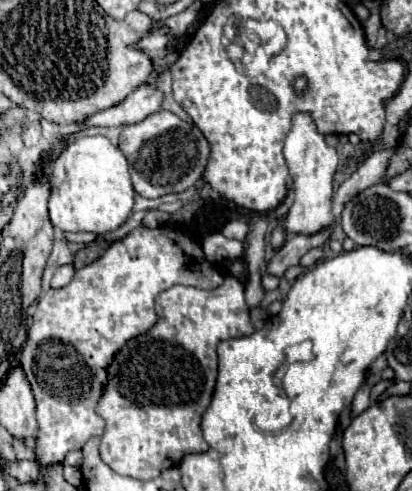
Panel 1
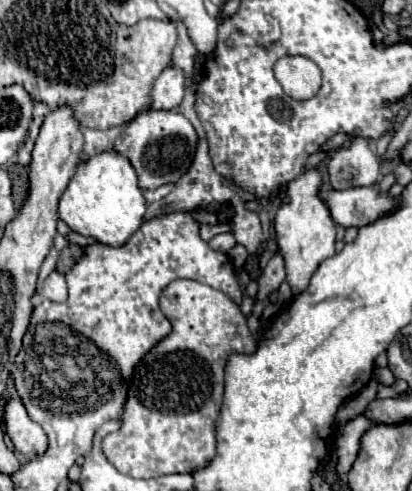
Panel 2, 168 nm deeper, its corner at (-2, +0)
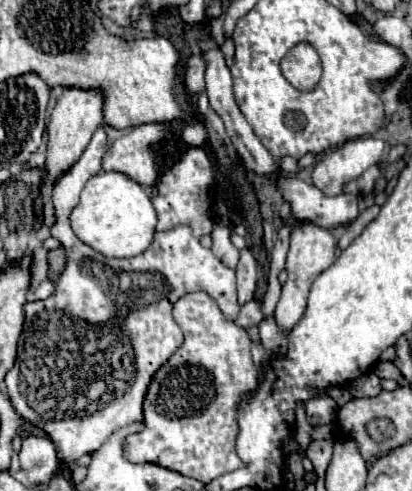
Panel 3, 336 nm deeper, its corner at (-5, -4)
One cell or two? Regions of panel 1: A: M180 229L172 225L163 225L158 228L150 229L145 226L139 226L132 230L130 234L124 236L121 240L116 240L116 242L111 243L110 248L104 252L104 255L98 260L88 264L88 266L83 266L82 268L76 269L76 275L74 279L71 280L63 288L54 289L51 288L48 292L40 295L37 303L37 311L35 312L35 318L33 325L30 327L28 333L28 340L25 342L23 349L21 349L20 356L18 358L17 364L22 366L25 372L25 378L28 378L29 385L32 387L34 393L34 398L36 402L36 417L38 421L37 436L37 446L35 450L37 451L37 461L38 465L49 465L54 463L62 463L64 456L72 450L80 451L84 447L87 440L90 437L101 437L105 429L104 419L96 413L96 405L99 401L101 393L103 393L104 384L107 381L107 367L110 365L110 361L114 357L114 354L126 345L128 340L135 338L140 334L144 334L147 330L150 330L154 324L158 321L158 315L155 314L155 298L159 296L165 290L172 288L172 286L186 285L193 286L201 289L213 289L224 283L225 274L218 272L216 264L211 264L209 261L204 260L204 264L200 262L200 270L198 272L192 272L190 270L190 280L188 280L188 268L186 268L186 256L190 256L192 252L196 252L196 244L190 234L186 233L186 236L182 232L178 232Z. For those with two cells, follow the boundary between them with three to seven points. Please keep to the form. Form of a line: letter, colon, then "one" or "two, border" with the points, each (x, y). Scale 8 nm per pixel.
A: one

